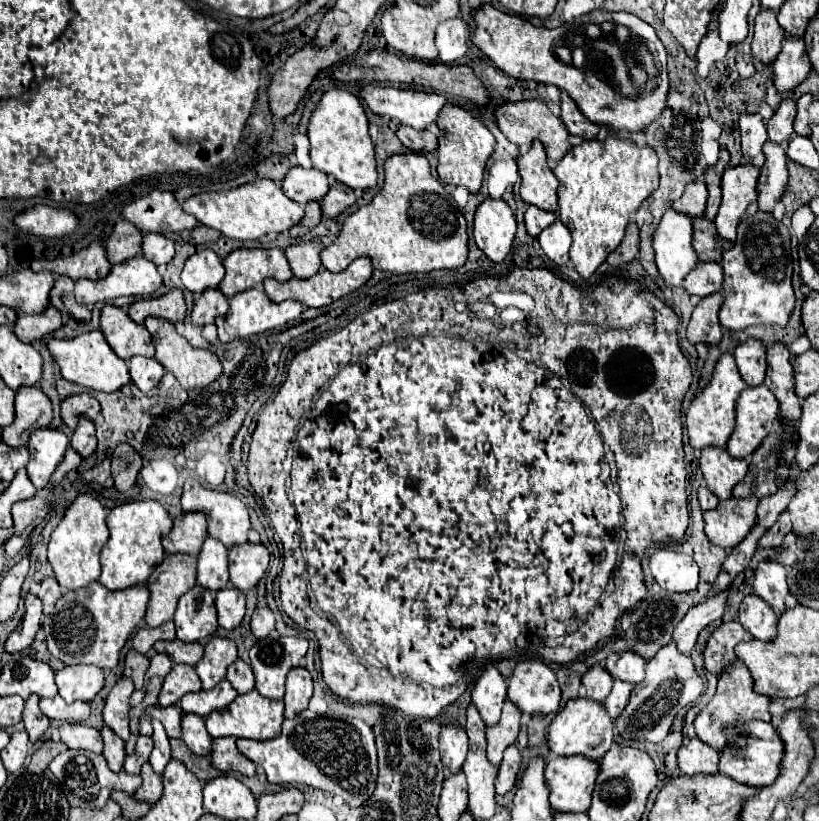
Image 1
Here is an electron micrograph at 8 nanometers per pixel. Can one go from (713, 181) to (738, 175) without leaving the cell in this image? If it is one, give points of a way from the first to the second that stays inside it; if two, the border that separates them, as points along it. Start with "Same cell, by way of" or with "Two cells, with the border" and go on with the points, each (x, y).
Two cells, with the border (713, 221), (721, 205), (721, 180), (723, 172), (725, 171), (725, 168), (728, 166)

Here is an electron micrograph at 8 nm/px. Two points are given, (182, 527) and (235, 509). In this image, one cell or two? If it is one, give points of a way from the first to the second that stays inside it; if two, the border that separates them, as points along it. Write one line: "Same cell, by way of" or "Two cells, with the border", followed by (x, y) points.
Two cells, with the border (184, 512), (203, 512), (207, 521), (208, 535)

